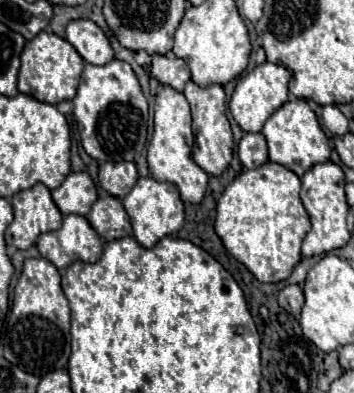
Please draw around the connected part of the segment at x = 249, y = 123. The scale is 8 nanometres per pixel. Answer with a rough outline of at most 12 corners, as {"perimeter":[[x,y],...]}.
{"perimeter":[[263,62],[241,76],[229,110],[245,132],[287,102],[291,74]]}

